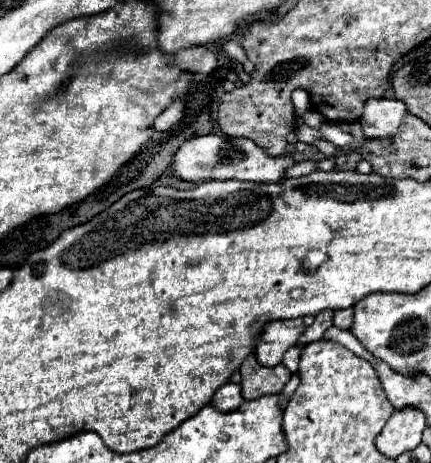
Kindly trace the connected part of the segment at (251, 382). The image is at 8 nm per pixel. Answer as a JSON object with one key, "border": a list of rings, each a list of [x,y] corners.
{"border":[[[279,363],[275,367],[259,367],[253,377],[243,377],[241,387],[243,387],[243,397],[245,399],[259,399],[263,395],[273,395],[281,393],[285,383],[289,381],[291,373],[289,369]]]}

